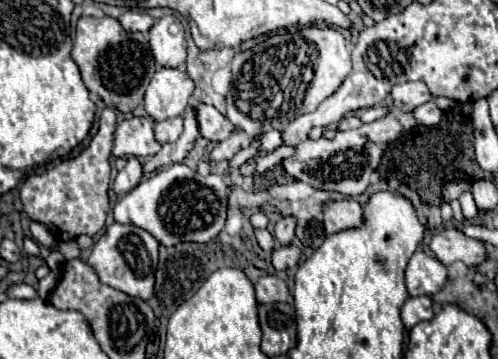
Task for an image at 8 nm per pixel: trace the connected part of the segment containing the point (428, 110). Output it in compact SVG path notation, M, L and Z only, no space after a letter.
M430 99L428 103L424 103L424 105L416 107L416 109L412 109L412 115L414 115L416 123L418 123L418 125L426 125L426 127L436 125L436 123L443 118L444 114L443 111L440 111L440 109L436 107L434 99Z

